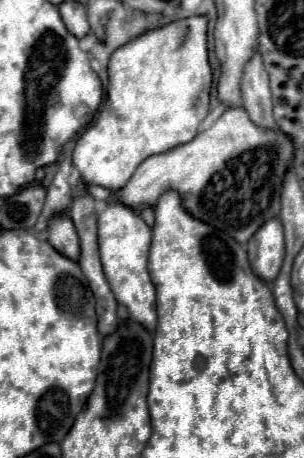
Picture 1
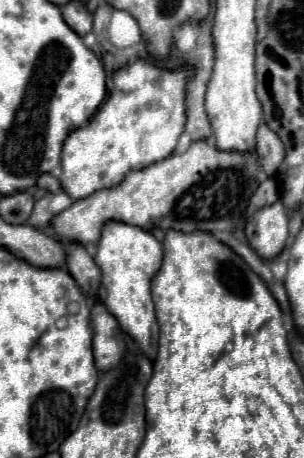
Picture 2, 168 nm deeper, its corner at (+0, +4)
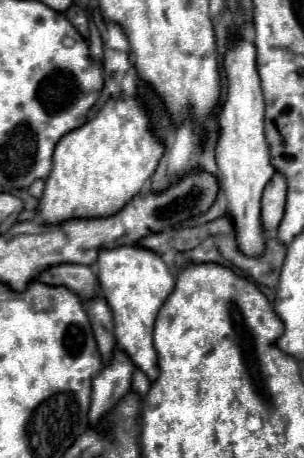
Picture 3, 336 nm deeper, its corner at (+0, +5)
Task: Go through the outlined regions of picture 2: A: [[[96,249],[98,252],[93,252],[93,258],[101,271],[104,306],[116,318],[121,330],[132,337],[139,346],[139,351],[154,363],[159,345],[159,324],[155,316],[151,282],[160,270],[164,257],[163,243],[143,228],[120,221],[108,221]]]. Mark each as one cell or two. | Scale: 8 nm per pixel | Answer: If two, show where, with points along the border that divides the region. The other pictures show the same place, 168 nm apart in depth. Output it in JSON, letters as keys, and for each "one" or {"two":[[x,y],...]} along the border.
{"A":"one"}

